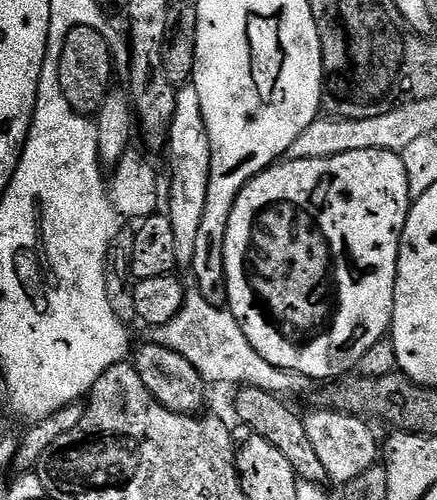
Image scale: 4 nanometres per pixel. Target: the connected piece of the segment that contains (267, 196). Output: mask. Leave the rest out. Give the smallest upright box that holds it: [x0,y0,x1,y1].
[225,150,411,383]

